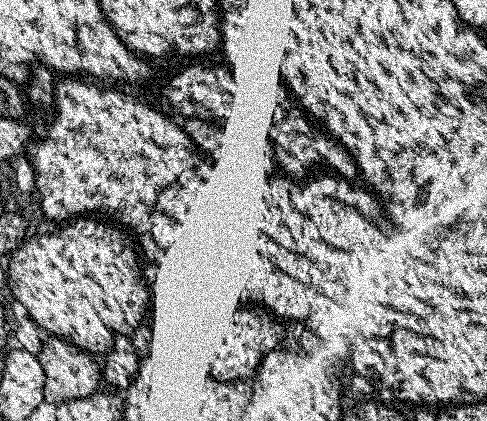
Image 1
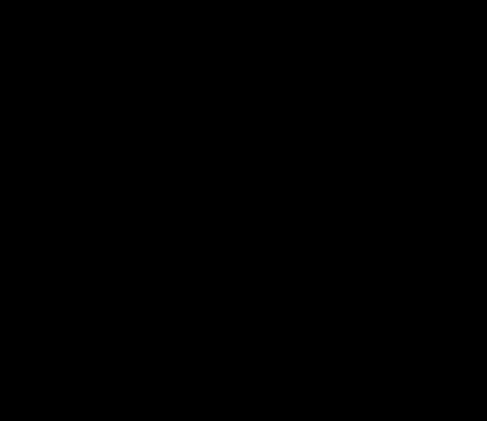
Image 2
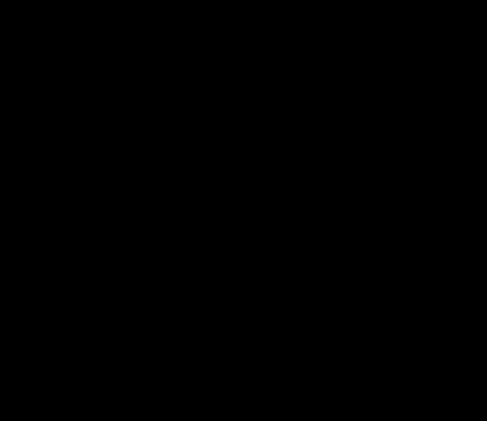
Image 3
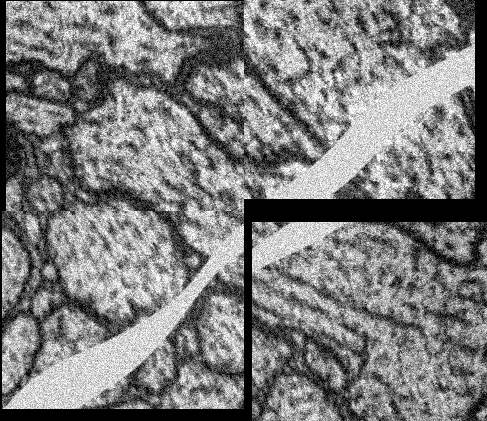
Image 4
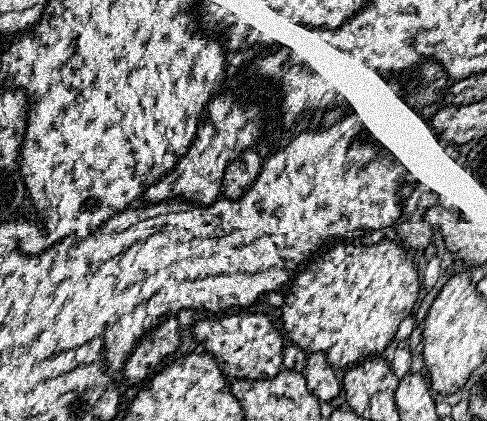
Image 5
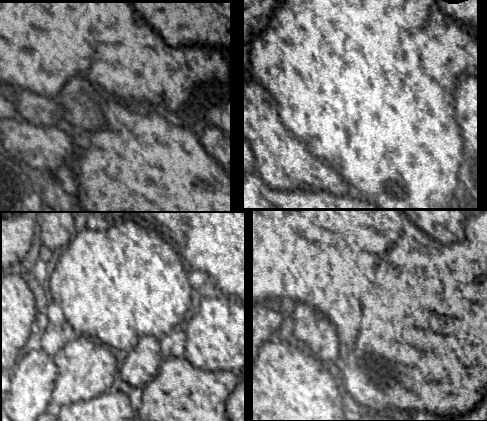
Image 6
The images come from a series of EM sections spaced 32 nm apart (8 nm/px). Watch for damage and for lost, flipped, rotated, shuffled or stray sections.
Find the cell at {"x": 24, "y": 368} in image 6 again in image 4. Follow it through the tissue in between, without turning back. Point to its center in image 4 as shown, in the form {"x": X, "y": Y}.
{"x": 14, "y": 353}

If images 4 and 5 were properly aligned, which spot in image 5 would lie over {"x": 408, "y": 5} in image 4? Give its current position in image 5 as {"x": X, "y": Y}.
{"x": 53, "y": 45}

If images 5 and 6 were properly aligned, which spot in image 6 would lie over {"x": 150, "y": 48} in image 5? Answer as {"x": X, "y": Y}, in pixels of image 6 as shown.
{"x": 316, "y": 36}

